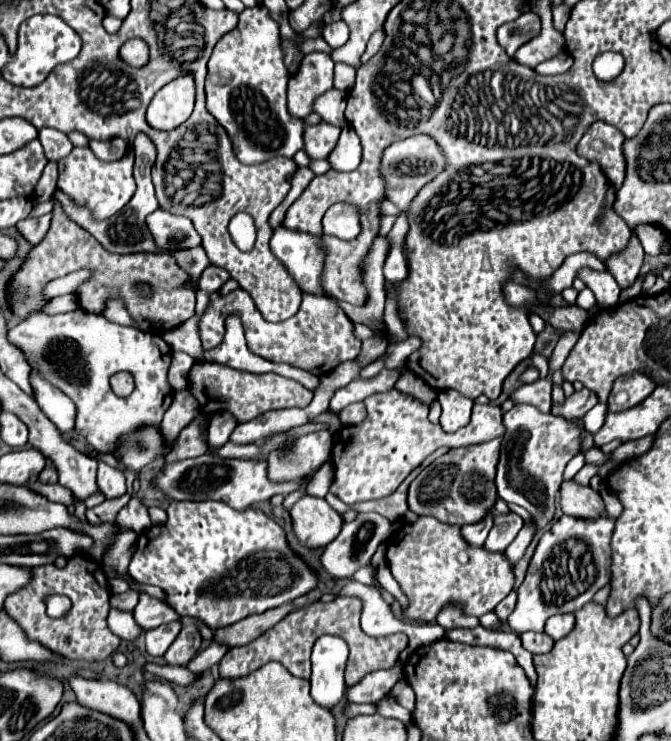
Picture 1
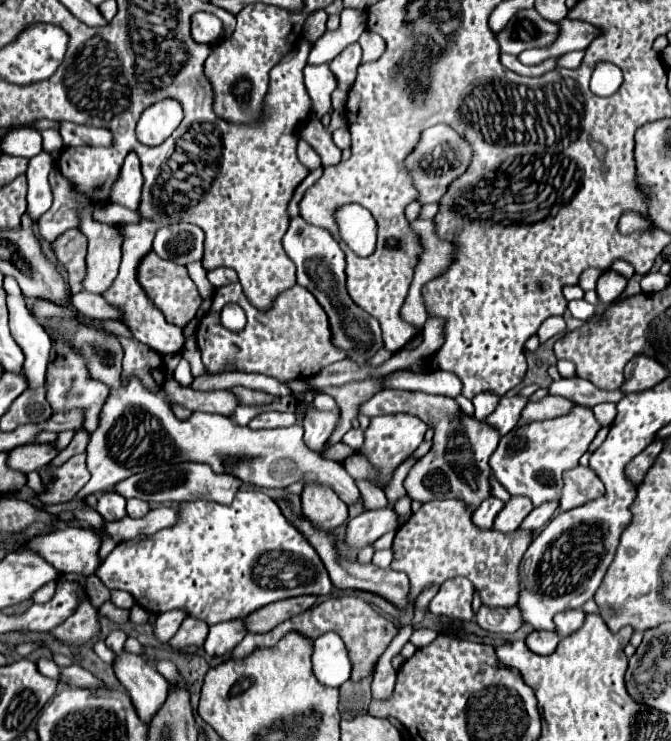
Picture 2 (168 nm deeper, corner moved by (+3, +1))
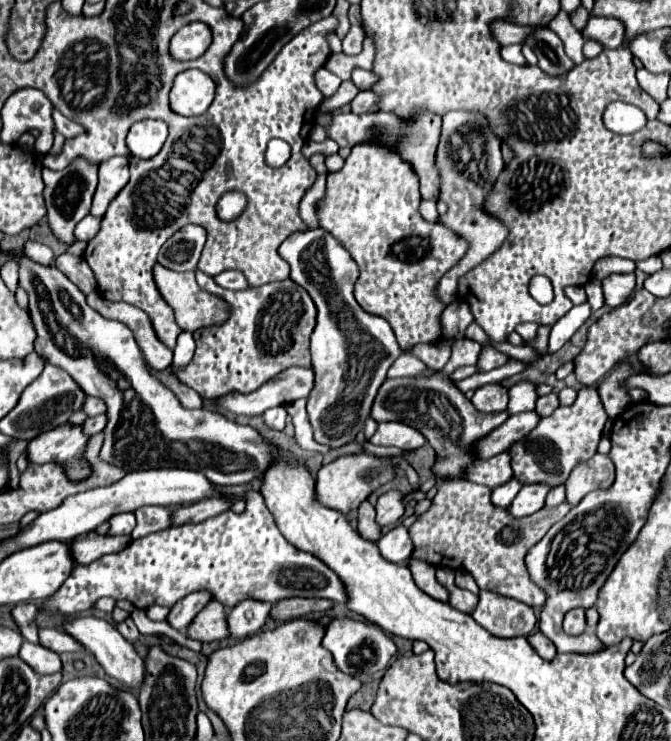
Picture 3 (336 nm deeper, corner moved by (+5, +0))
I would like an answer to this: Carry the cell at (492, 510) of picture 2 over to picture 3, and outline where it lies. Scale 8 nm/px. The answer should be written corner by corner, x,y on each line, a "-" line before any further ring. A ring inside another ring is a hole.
511,478
511,482
507,482
507,486
499,486
499,490
493,490
493,494
491,494
493,506
497,506
497,508
507,508
507,506
513,502
513,498
517,496
517,490
519,490
519,488
521,488
519,482
515,482
515,480

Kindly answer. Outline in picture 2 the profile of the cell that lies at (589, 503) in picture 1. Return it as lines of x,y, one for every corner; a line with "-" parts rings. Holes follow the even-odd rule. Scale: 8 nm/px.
579,465
575,469
569,469
565,471
563,479
565,479
565,487
561,491
559,511
569,511
573,507
585,505
601,497
601,493
605,493
605,485
601,485
601,479
589,467

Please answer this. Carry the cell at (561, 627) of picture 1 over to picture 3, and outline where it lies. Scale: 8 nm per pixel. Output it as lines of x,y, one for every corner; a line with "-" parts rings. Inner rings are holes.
575,608
575,610
569,610
565,614
565,620
563,620
563,630
567,634
583,634
585,632
585,610
583,608

